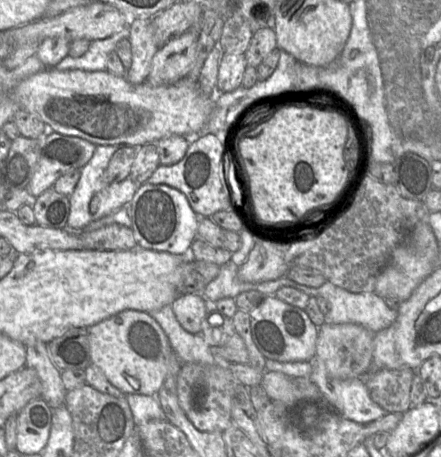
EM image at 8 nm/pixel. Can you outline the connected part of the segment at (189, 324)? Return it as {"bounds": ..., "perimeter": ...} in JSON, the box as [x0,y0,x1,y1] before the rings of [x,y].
{"bounds":[171,293,208,333],"perimeter":[[[186,293],[171,304],[179,323],[190,333],[201,331],[202,321],[208,314],[205,302],[201,293]]]}

